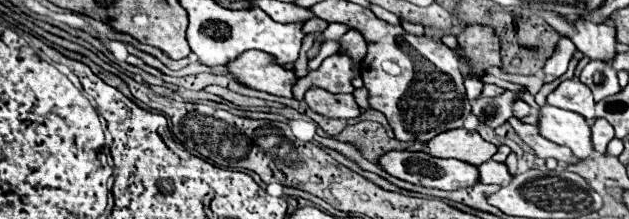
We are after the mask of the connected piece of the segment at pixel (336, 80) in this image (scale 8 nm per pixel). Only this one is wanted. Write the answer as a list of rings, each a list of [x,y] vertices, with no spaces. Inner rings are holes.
[[[336,53],[332,57],[328,57],[318,69],[316,73],[308,73],[306,77],[298,79],[296,85],[294,85],[294,99],[302,101],[304,99],[304,93],[308,89],[326,89],[330,93],[352,93],[354,87],[350,85],[352,77],[356,77],[360,71],[354,67],[354,63]]]

